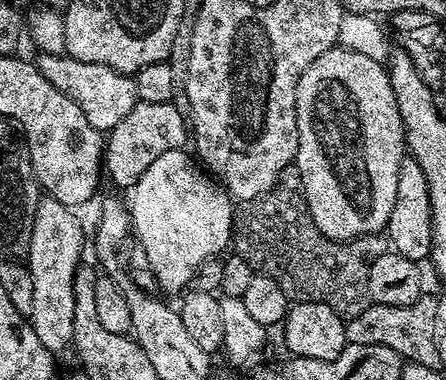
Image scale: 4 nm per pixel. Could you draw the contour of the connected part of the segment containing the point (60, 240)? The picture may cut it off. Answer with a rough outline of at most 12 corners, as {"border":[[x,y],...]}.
{"border":[[38,200],[28,266],[32,313],[44,349],[74,342],[74,278],[82,223]]}

